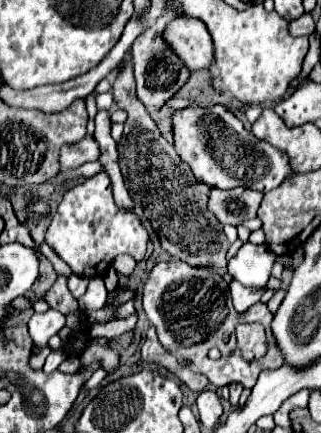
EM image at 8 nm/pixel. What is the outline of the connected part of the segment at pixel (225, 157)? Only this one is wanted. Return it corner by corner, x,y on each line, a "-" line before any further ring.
195,105
195,107
175,111
173,135
175,135
175,149
179,157
191,167
195,177
207,183
209,187
217,187
217,189
247,187
247,189
257,189
261,193
267,193
293,175
287,153
257,139
223,105
215,105
211,109

